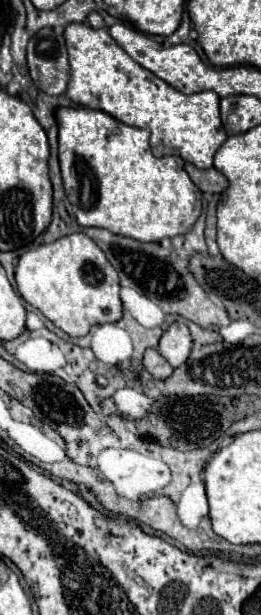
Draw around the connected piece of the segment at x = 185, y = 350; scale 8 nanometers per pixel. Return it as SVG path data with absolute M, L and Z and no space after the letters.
M172 322L158 344L158 352L170 362L172 368L178 368L186 362L186 356L190 356L192 350L192 336L184 322Z

